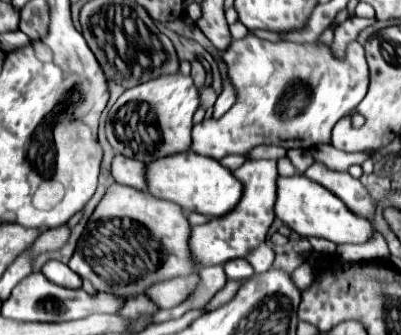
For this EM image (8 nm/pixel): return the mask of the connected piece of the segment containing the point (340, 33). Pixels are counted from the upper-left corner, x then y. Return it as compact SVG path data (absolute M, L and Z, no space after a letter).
M351 17L347 19L345 23L341 23L337 29L335 29L335 39L331 43L331 49L333 49L333 55L335 57L343 57L345 55L345 49L349 45L349 41L355 41L359 31L365 29L367 25L371 25L375 19L361 19L361 17Z

